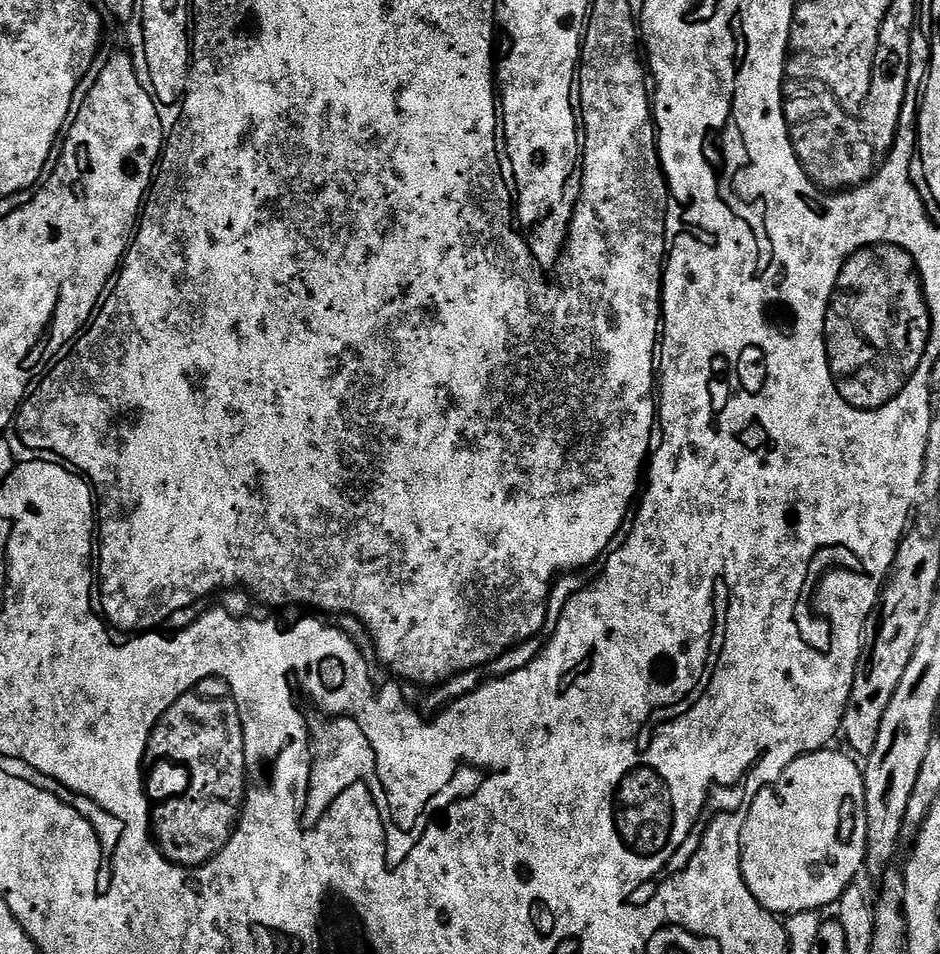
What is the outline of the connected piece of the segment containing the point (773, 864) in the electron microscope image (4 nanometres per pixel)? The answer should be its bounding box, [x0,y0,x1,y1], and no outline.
[740,747,867,914]

